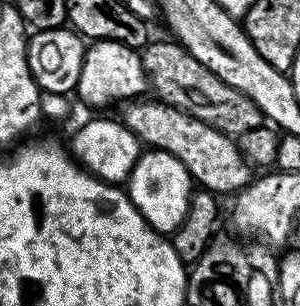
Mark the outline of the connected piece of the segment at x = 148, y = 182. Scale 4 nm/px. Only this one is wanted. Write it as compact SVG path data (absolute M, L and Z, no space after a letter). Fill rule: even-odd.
M159 150L145 151L138 158L132 173L128 175L126 181L126 195L132 201L133 206L144 215L144 220L161 234L171 234L180 227L180 223L186 218L188 213L188 203L194 191L194 181L186 166L182 166L180 160L174 158L169 152Z

